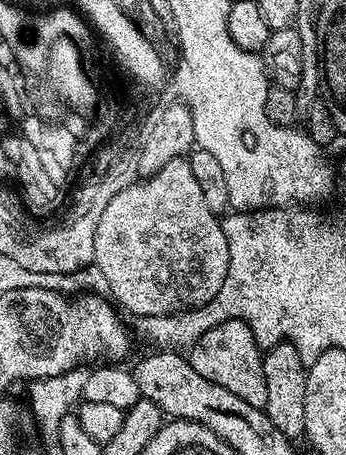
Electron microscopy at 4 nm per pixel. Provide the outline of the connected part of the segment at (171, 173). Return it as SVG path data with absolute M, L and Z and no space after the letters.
M188 158L166 162L158 174L119 190L98 218L94 267L112 291L111 299L125 313L147 318L201 308L222 290L229 266L230 250L221 217L206 206Z

